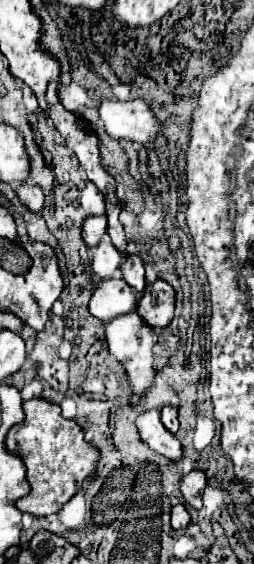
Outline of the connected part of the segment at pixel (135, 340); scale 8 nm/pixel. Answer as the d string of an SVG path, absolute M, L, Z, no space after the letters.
M128 313L122 317L116 317L114 321L110 321L106 325L106 343L110 353L124 365L126 375L128 375L128 385L132 391L132 403L138 403L146 391L150 391L150 387L154 385L156 379L156 369L154 369L154 345L156 345L156 333L150 325L146 325L146 321L142 321L142 317L138 317L138 313Z

